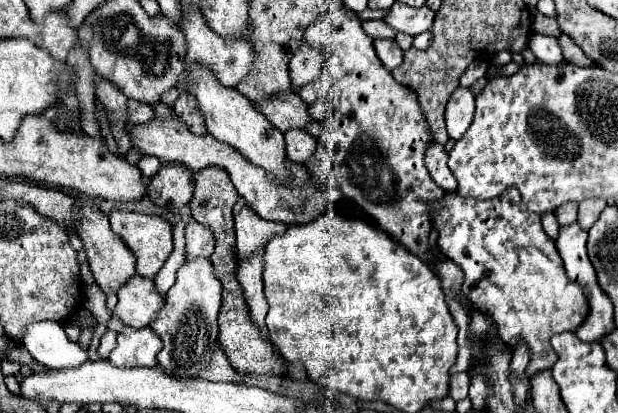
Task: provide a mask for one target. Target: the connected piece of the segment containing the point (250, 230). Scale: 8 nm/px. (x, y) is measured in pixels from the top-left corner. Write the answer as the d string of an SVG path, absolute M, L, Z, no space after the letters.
M239 199L237 205L233 207L233 215L235 215L235 233L237 233L235 247L239 259L249 259L251 255L257 255L271 235L287 231L285 223L261 219L255 211L251 211L249 205L245 205L243 199Z

